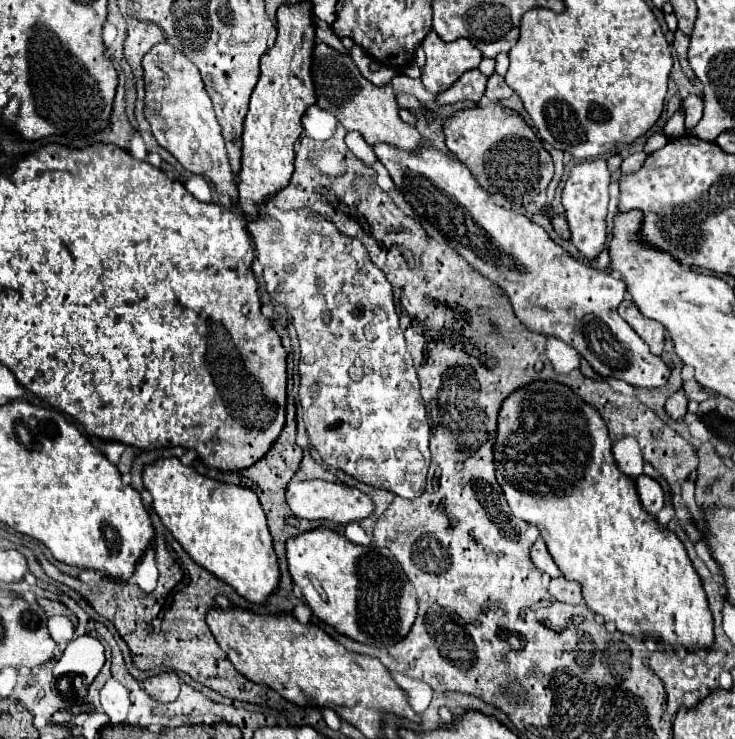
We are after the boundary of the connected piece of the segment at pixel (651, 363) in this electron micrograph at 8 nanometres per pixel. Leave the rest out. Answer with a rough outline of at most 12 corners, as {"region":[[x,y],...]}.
{"region":[[426,142],[376,144],[398,190],[524,328],[604,378],[670,368],[616,312],[620,278],[496,206]]}

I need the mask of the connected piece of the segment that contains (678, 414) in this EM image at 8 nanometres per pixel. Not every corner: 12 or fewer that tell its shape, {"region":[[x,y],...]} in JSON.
{"region":[[684,392],[672,394],[666,402],[666,414],[680,420],[686,414]]}

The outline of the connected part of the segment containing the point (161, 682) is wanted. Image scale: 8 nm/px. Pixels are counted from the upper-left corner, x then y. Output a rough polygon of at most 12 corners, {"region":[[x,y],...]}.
{"region":[[160,672],[142,682],[158,702],[172,702],[180,694],[180,678]]}

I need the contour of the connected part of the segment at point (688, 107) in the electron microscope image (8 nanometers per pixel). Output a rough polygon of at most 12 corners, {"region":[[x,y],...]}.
{"region":[[690,94],[682,100],[686,130],[702,118],[702,98]]}

